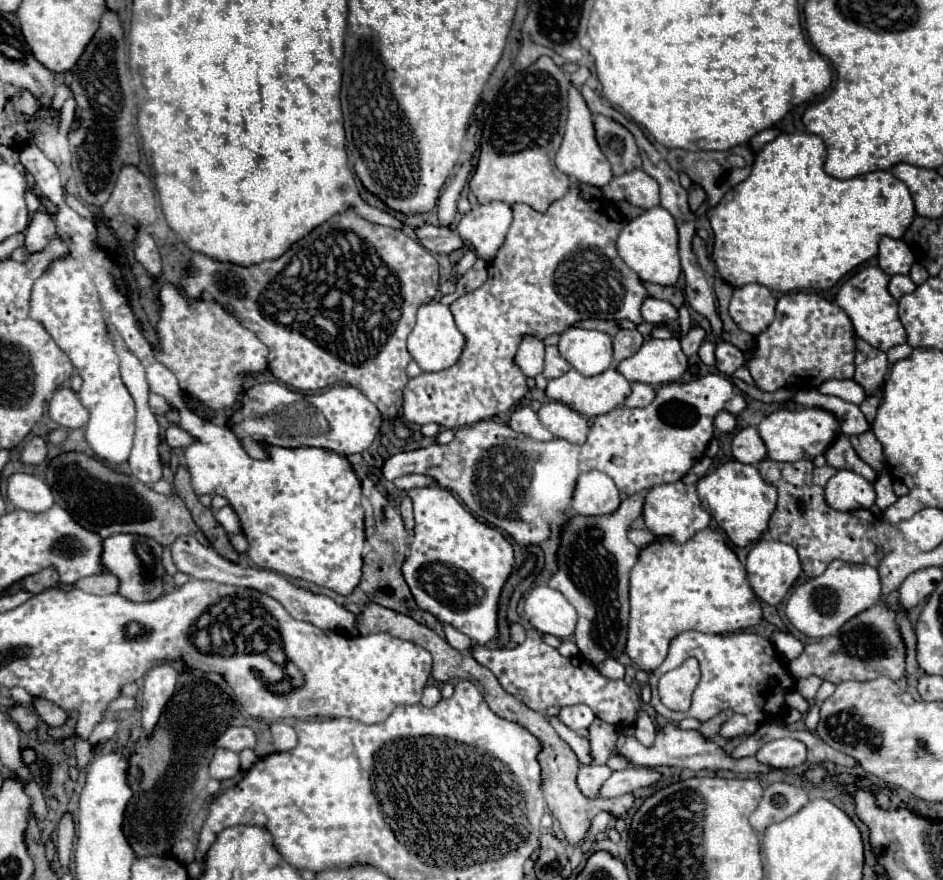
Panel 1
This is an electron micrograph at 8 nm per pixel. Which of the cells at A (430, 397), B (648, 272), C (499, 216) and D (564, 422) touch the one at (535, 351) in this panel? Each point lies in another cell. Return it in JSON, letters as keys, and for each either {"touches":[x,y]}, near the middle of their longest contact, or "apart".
{"A":{"touches":[517,349]},"B":"apart","C":"apart","D":"apart"}

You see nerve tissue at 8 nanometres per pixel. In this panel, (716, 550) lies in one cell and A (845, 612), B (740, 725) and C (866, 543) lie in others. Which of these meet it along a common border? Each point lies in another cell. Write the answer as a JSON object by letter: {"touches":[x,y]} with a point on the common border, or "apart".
{"A":"apart","B":{"touches":[693,630]},"C":"apart"}

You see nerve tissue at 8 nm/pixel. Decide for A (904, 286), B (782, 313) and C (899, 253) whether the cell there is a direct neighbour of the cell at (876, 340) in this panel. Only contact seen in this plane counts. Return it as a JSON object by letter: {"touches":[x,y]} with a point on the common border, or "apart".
{"A":{"touches":[889,291]},"B":{"touches":[847,316]},"C":{"touches":[884,271]}}

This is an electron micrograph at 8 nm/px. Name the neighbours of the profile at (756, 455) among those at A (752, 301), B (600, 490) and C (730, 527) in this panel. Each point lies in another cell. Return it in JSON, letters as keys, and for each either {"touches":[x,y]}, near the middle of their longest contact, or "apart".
{"A":"apart","B":"apart","C":{"touches":[743,462]}}

